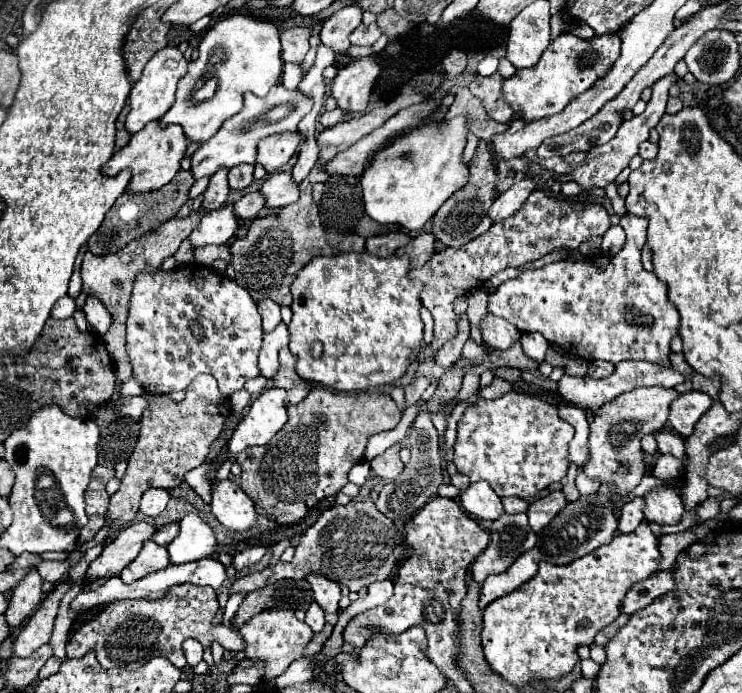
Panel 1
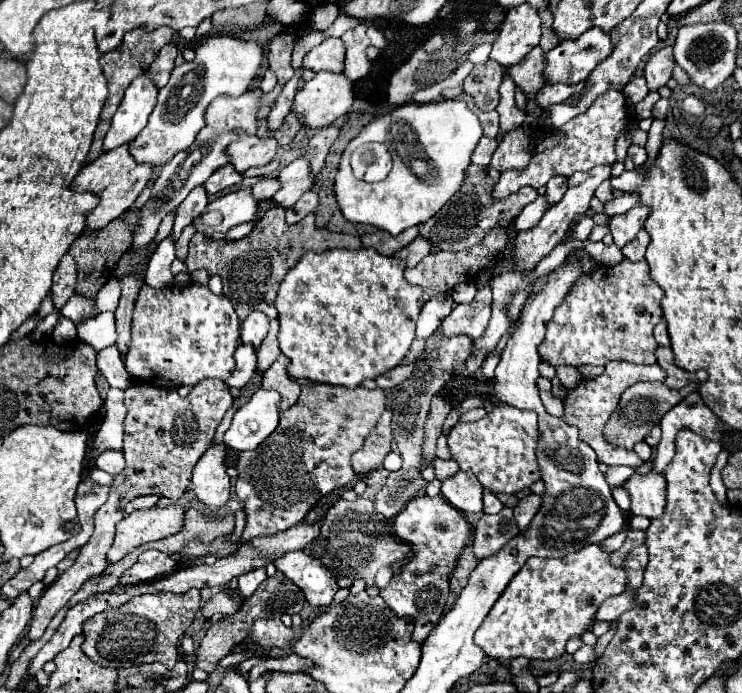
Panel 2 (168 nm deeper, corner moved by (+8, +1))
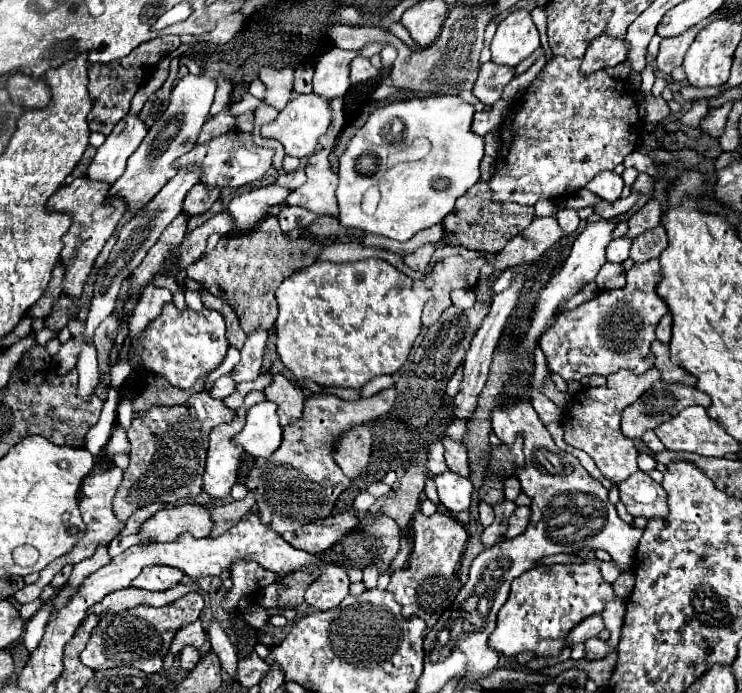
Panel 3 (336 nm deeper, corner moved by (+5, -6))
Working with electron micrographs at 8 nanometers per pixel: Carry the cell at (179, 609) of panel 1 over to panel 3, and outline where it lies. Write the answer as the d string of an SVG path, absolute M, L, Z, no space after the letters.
M185 594L181 600L153 608L153 606L135 606L127 612L105 616L93 630L87 648L81 652L81 662L93 670L103 668L141 668L143 672L161 672L163 660L169 654L169 644L181 626L195 622L203 610L201 594Z

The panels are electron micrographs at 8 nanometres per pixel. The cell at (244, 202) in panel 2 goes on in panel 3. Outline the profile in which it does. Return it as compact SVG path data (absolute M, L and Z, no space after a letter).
M269 184L269 186L261 186L261 188L255 188L251 192L235 196L227 204L233 226L241 232L253 230L265 218L267 210L271 206L283 204L287 194L289 194L287 188L281 188L277 184Z

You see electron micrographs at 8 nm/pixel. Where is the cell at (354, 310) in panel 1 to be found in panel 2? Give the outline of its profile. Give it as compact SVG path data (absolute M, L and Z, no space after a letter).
M334 249L324 253L306 253L282 279L278 297L280 351L290 359L288 373L294 379L310 379L316 383L358 387L362 379L376 379L394 369L406 357L414 339L414 329L420 313L422 289L404 279L402 261L384 257L374 249Z

